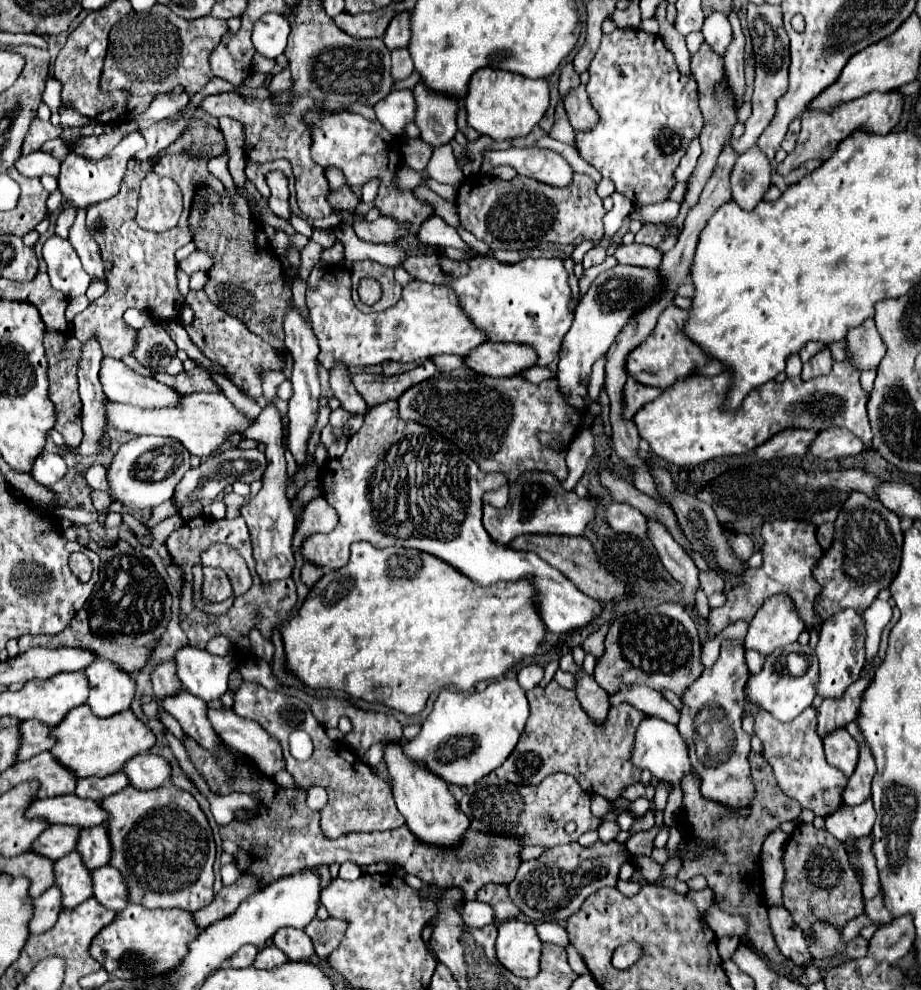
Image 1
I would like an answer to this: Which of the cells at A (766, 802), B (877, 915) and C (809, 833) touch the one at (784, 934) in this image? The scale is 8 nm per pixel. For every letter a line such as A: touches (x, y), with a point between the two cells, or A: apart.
A: touches (774, 937)
B: apart
C: touches (794, 920)

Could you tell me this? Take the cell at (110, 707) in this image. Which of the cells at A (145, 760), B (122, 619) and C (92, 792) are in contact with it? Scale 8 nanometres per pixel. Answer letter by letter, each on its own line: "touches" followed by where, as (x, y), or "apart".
A: apart
B: touches (116, 666)
C: apart

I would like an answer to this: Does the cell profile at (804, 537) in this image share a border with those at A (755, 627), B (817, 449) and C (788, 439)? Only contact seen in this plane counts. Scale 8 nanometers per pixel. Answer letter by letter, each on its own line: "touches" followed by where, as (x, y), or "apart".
A: touches (792, 602)
B: apart
C: apart

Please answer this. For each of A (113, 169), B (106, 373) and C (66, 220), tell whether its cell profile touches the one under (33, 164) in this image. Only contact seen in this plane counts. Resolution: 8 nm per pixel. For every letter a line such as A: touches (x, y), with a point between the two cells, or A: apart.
A: touches (59, 169)
B: apart
C: apart

